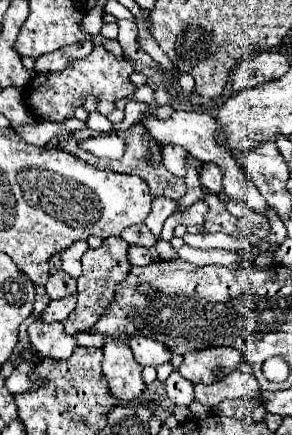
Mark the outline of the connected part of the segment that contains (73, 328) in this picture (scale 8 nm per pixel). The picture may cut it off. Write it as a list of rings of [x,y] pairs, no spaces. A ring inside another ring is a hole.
[[[111,236],[103,240],[103,246],[97,250],[87,250],[81,258],[83,274],[77,278],[77,308],[71,312],[71,316],[63,322],[67,334],[85,332],[95,326],[95,322],[101,318],[101,314],[107,310],[115,296],[115,288],[127,278],[131,270],[131,262],[127,260],[129,246],[119,236]]]

